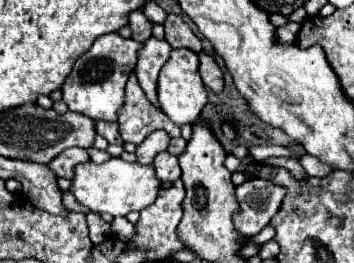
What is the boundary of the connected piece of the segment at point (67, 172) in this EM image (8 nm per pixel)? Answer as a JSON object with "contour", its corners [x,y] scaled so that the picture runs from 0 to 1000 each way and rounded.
{"contour":[[[192,563],[169,593],[158,593],[136,631],[169,669],[169,677],[209,677],[209,639],[220,624],[249,616],[249,578],[237,563]]]}

